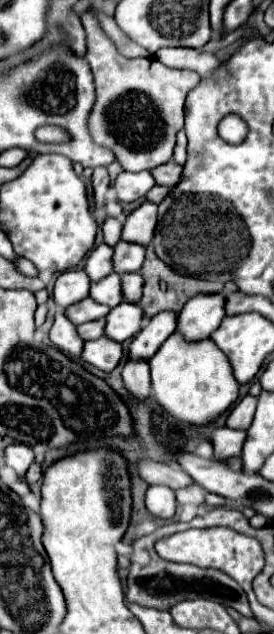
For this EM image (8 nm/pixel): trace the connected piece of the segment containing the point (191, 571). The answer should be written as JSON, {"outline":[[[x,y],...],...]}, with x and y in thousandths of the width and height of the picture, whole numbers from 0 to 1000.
{"outline":[[[661,823],[602,826],[573,833],[558,842],[536,842],[507,852],[493,852],[485,871],[478,871],[478,893],[471,893],[471,909],[464,909],[464,946],[536,956],[536,959],[573,959],[573,962],[617,962],[617,956],[639,956],[646,950],[675,943],[755,943],[755,946],[792,946],[814,956],[843,956],[887,972],[923,975],[923,965],[909,959],[909,950],[894,943],[894,934],[814,902],[770,899],[770,896],[726,896],[704,890],[639,890],[639,886],[602,886],[580,880],[566,871],[566,842],[639,842],[668,836]]]}

